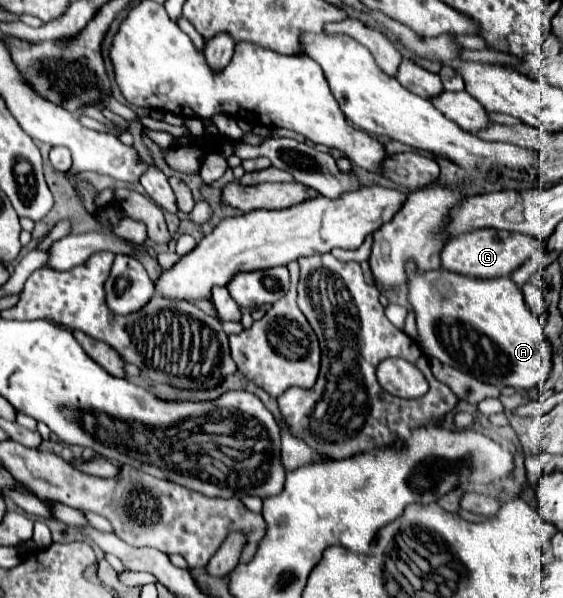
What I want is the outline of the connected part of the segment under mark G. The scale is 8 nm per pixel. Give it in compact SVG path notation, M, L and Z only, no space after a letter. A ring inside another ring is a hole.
M482 228L452 238L442 248L440 260L442 260L442 268L448 272L456 272L470 278L500 278L500 276L510 276L522 262L526 262L534 252L538 252L542 244L544 242L534 236L512 234L512 232L506 234L504 230Z

